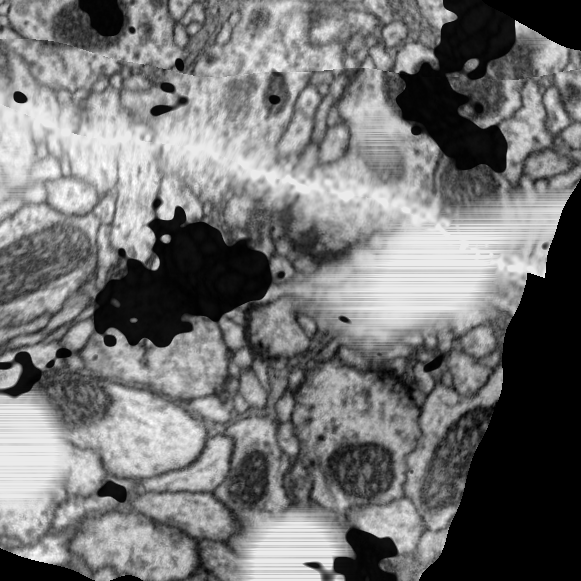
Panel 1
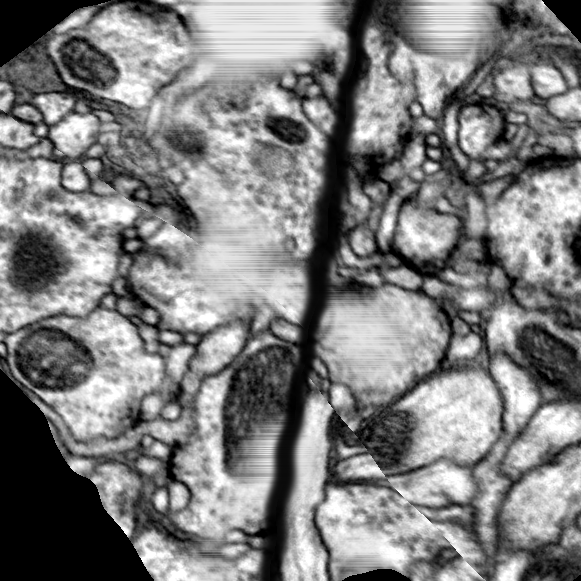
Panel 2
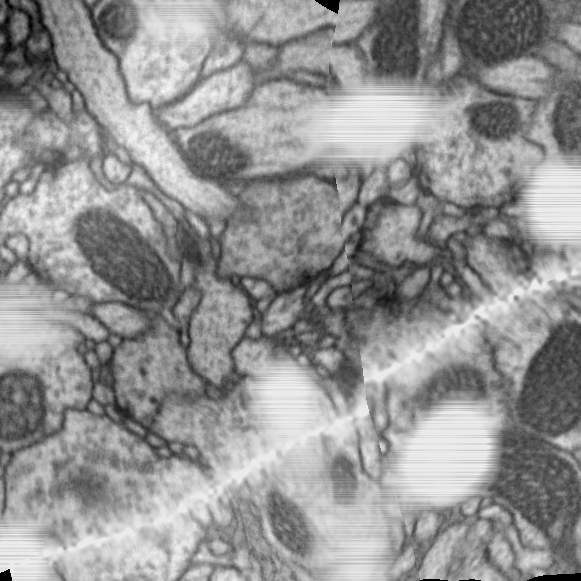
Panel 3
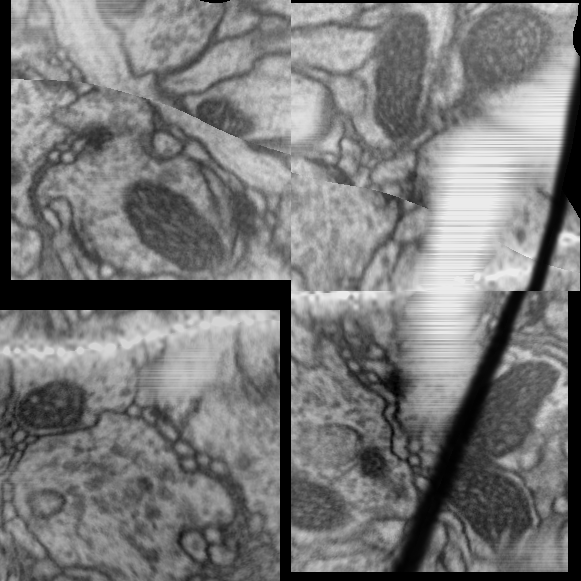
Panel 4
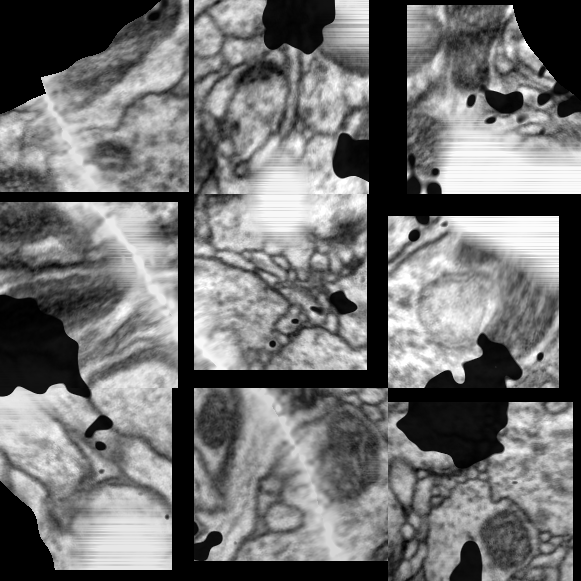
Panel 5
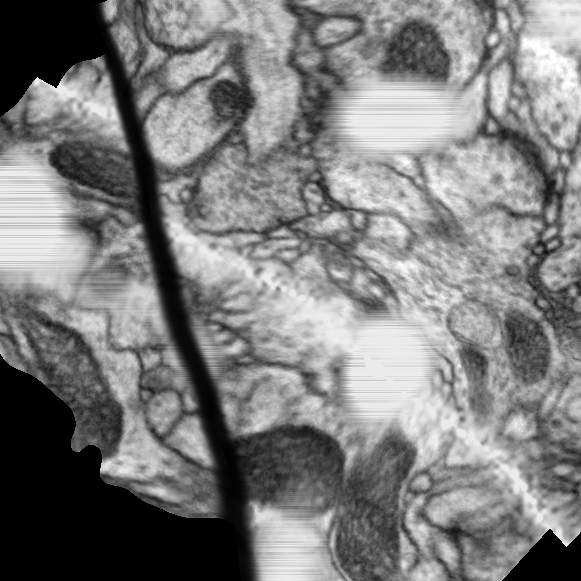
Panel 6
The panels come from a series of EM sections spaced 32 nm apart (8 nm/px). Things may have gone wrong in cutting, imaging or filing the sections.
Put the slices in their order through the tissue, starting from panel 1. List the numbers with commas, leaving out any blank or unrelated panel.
1, 2, 3, 4, 6, 5

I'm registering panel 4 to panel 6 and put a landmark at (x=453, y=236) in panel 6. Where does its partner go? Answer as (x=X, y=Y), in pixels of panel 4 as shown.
(x=254, y=393)

